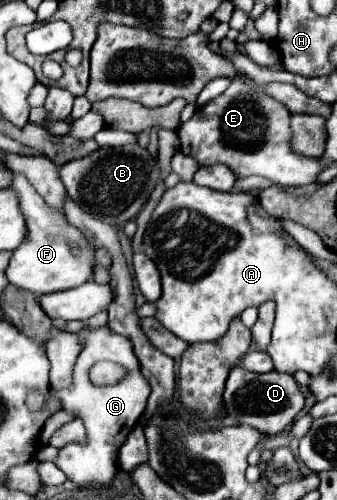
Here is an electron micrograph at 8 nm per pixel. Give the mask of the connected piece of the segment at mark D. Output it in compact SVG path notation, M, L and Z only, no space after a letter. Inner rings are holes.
M235 365L229 373L225 387L225 413L235 415L243 425L251 425L265 435L277 435L287 429L289 423L301 413L305 405L305 397L299 391L297 381L289 373L269 371L269 373L253 373L239 365Z

